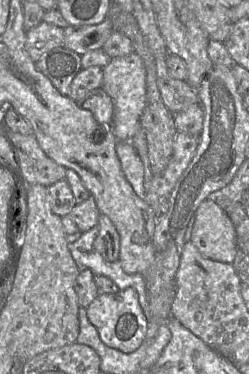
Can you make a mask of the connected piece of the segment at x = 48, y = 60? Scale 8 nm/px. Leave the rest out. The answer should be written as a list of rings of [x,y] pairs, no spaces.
[[[64,46],[47,52],[35,65],[64,96],[69,95],[71,83],[82,69],[81,55]]]

